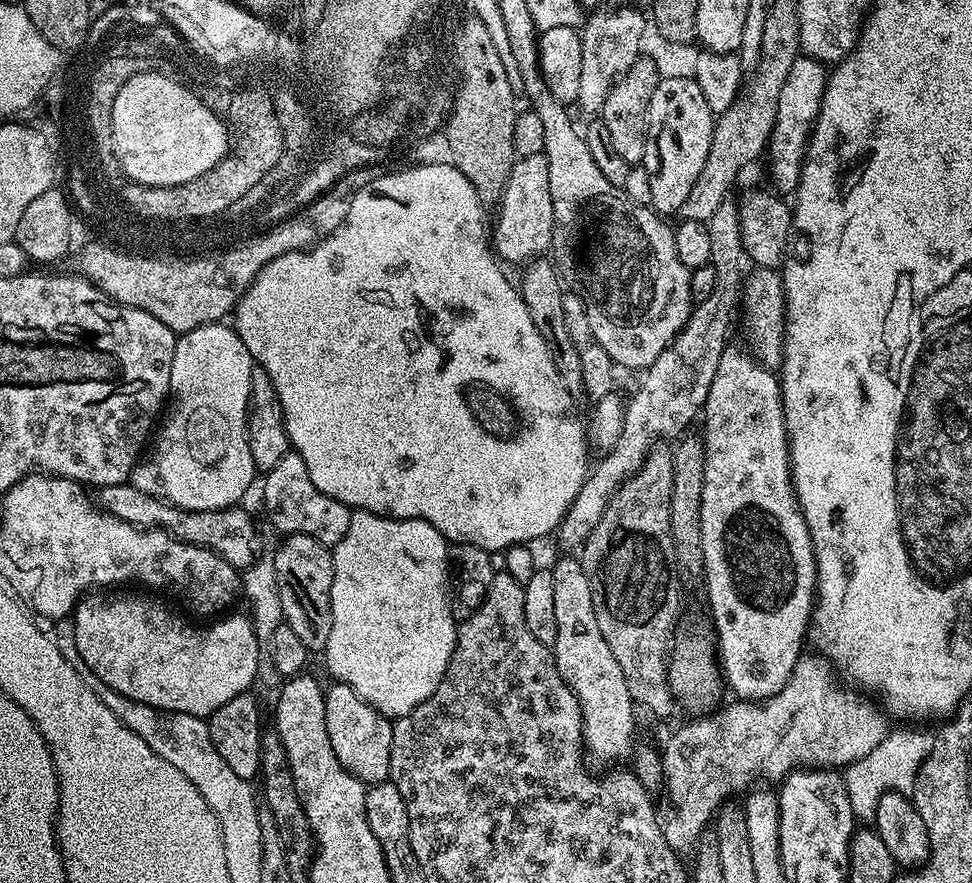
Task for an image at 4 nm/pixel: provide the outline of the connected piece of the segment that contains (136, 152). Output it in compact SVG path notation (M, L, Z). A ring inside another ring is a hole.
M144 72L130 78L114 100L112 112L111 147L118 167L134 184L155 188L179 188L199 181L230 151L230 128L216 112L203 104L188 84L164 75L163 72Z

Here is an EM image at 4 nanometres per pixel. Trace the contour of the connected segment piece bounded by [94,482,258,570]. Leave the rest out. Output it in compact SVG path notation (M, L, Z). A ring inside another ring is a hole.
M131 482L99 489L95 493L94 499L103 512L114 514L114 518L122 518L122 522L130 522L136 528L162 528L170 535L177 536L182 542L200 544L203 548L214 550L238 570L249 568L258 556L256 524L244 506L191 512L175 508L164 500L145 494L143 490L138 490L138 486L134 486Z

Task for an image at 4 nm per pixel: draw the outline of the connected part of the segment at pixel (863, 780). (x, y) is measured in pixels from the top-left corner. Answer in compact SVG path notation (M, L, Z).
M922 726L898 727L900 728L891 729L886 738L866 758L849 764L843 771L844 785L850 796L852 814L859 821L875 819L882 794L893 791L911 795L916 786L920 768L933 749L935 733L932 730L924 730Z

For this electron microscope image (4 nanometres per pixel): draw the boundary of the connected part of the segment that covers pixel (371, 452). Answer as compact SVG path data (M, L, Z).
M445 162L445 164L420 164L417 168L404 168L401 172L390 170L384 177L374 178L369 185L364 185L354 194L350 212L346 216L344 224L340 225L338 229L327 233L323 239L310 248L298 252L287 252L274 258L257 274L244 297L235 306L234 327L236 333L242 338L246 350L250 350L253 361L262 370L266 370L266 374L270 374L270 382L278 394L280 405L284 411L288 443L306 462L306 470L310 470L310 482L314 482L314 486L318 486L318 490L322 490L322 494L348 505L353 510L373 512L379 516L393 516L396 520L425 520L430 522L430 526L434 526L434 530L441 532L445 540L453 545L469 544L493 554L500 554L516 545L531 545L533 543L531 540L540 540L543 536L550 535L551 532L553 535L559 529L560 523L564 521L564 515L568 513L568 508L574 502L578 490L582 490L584 479L589 474L590 445L586 435L585 421L576 417L578 402L570 394L570 390L566 390L566 382L562 382L562 378L554 366L554 358L550 354L542 334L538 334L538 326L534 326L534 318L530 318L530 310L526 310L524 295L520 293L519 287L515 283L511 284L508 281L507 274L503 272L505 269L490 243L490 232L486 224L484 228L485 205L480 203L477 193L466 190L466 182L462 182L460 176L460 171L456 169L455 164Z

